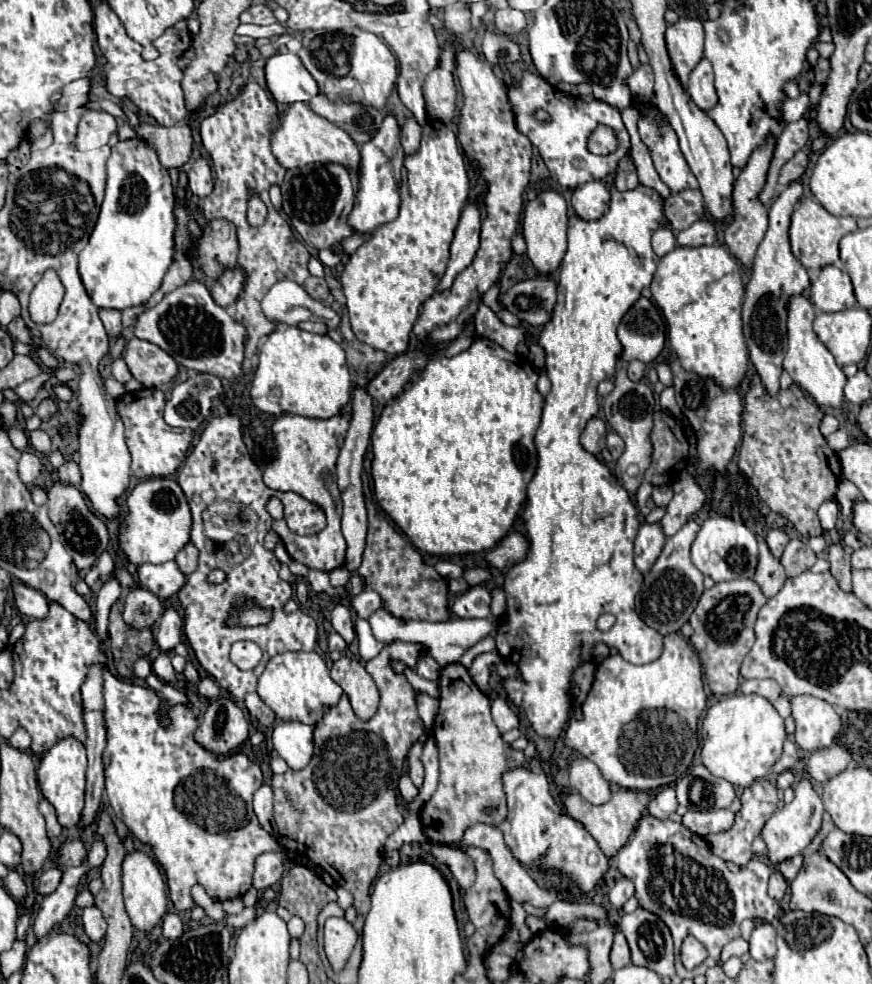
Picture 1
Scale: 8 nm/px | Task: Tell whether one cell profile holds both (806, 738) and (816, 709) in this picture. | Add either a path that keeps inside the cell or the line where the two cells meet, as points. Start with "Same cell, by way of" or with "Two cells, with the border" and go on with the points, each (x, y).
Same cell, by way of (817, 724)

